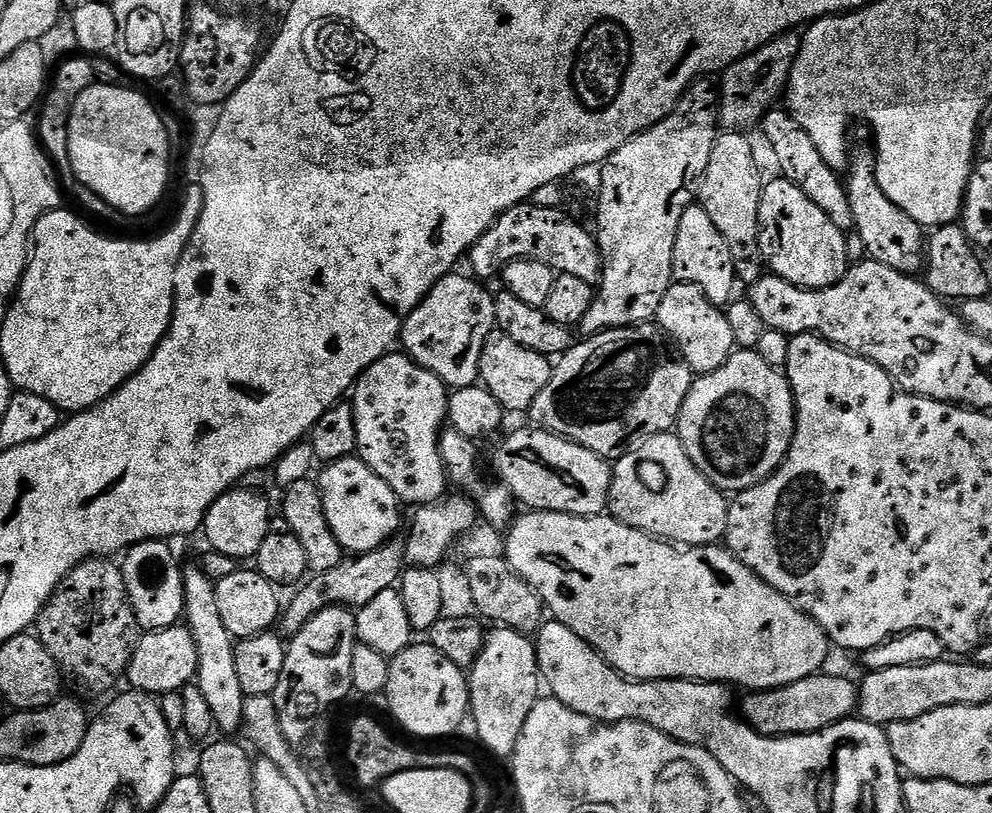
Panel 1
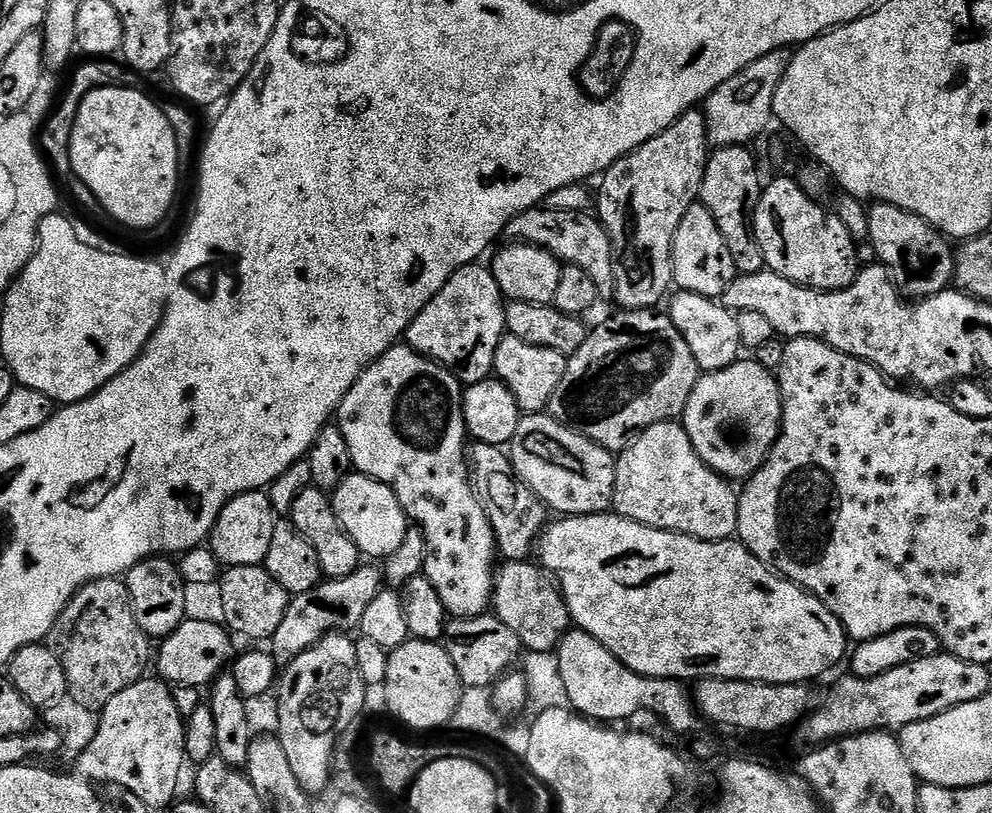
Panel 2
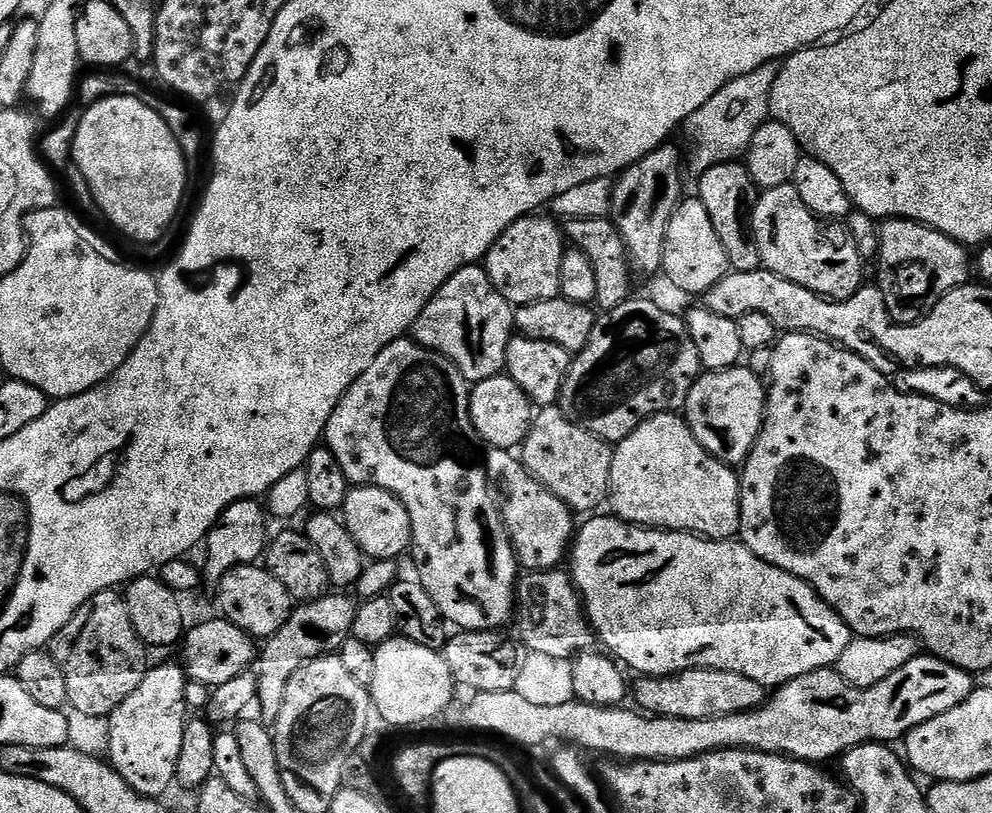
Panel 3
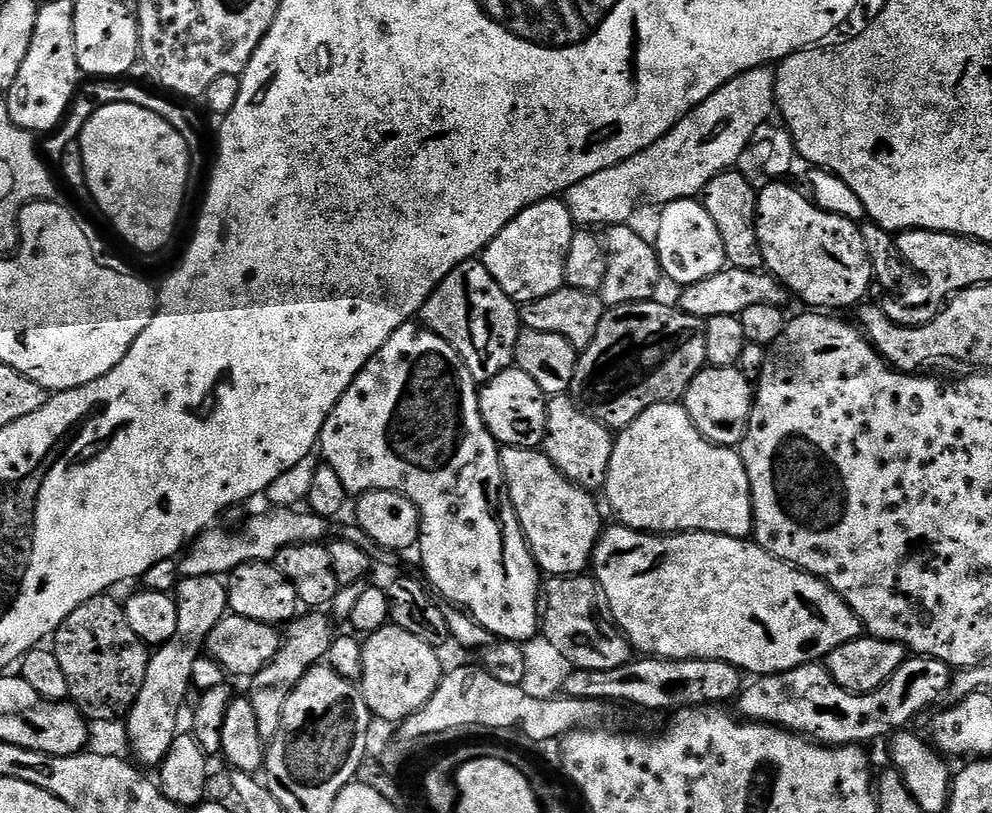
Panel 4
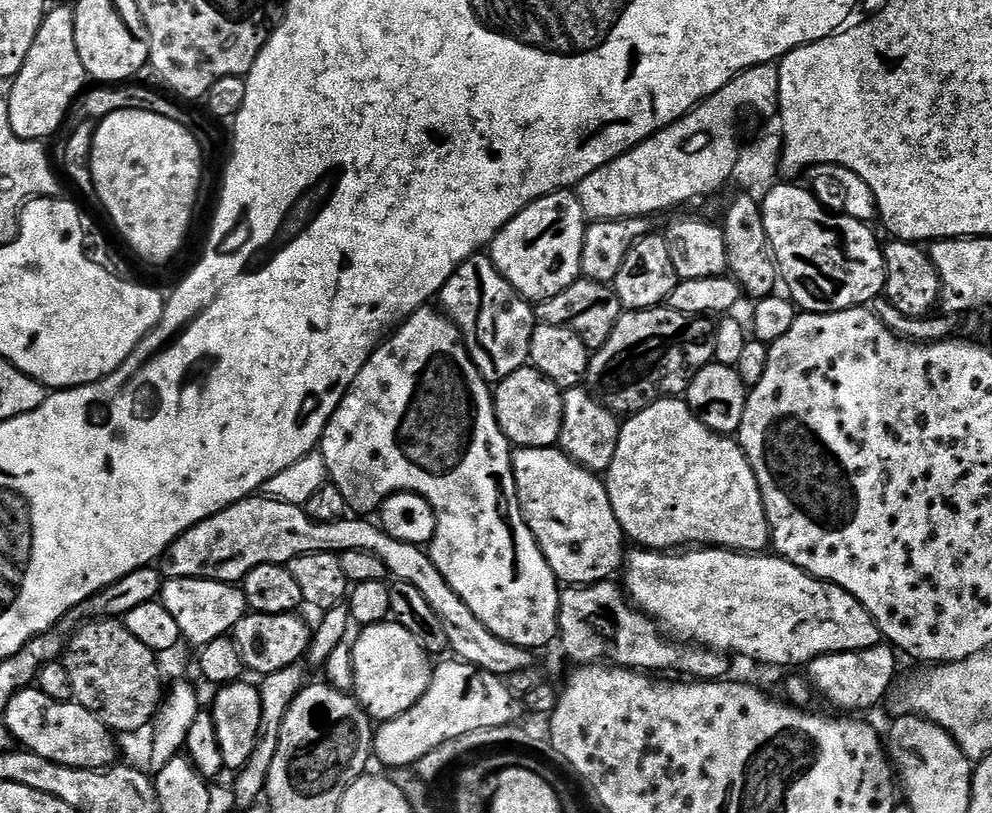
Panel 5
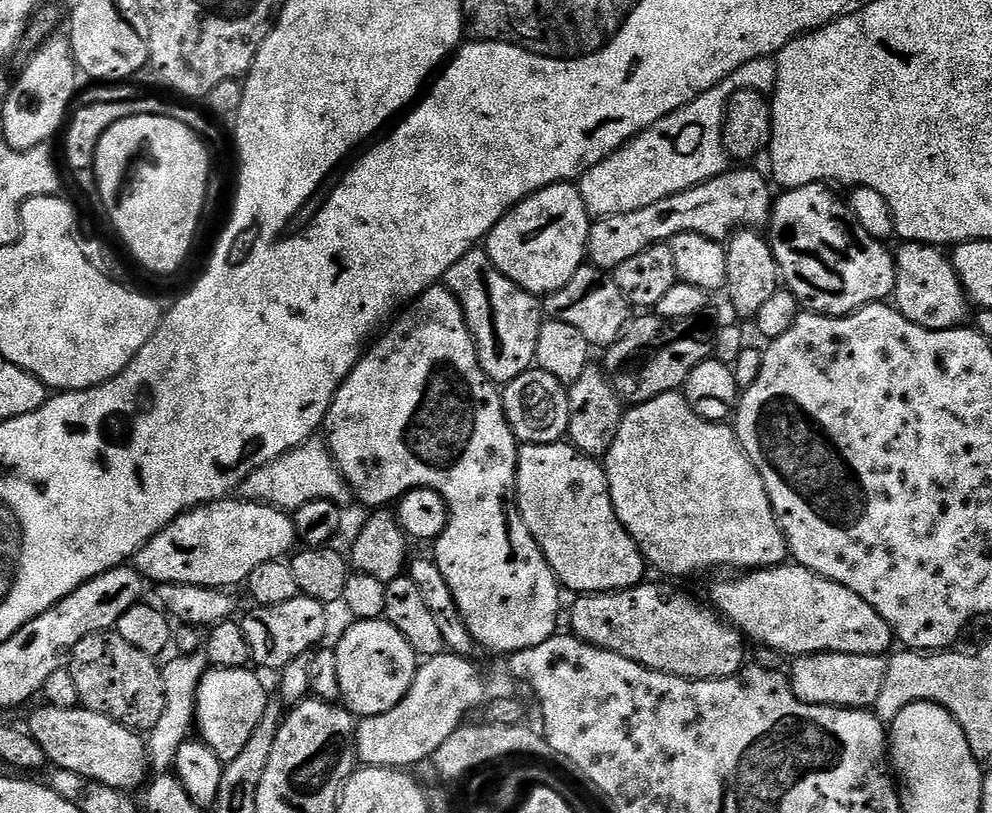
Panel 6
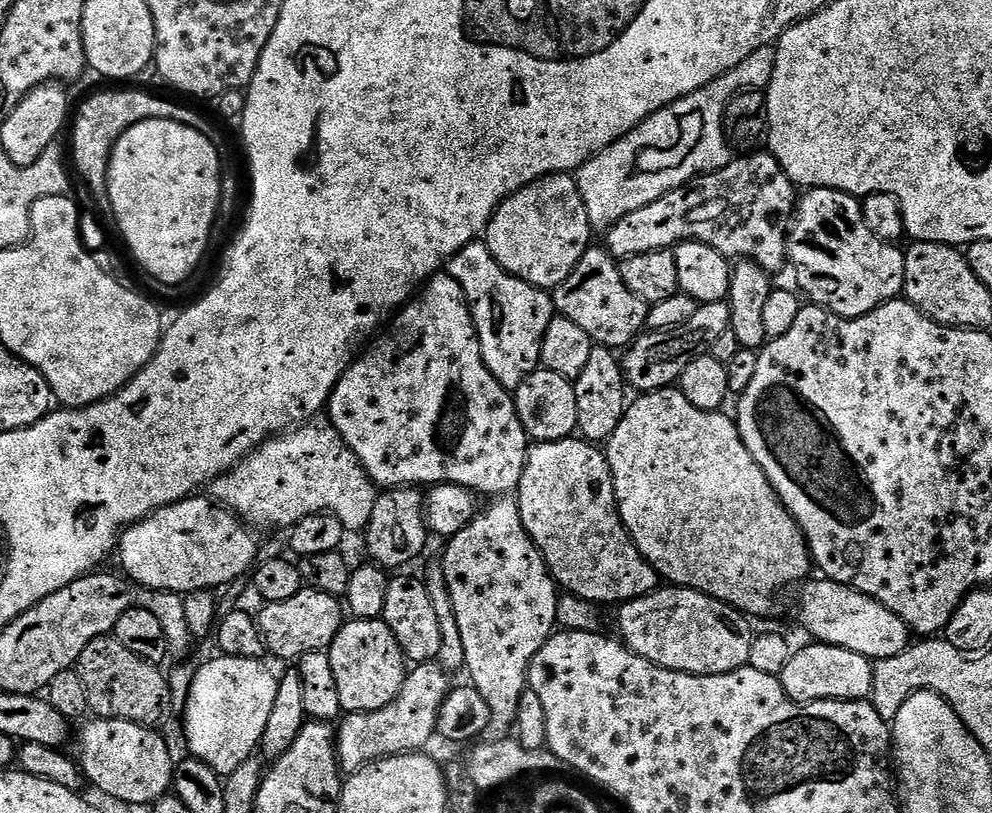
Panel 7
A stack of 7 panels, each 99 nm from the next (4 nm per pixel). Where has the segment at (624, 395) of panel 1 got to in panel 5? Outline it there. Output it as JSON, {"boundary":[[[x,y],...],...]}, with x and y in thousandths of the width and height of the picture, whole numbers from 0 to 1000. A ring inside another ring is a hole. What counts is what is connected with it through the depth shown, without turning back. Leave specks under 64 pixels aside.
{"boundary":[[[672,376],[629,384],[615,416],[596,434],[591,476],[626,514],[664,492],[689,488],[704,455],[719,446],[721,415],[722,399],[713,389],[693,389]]]}

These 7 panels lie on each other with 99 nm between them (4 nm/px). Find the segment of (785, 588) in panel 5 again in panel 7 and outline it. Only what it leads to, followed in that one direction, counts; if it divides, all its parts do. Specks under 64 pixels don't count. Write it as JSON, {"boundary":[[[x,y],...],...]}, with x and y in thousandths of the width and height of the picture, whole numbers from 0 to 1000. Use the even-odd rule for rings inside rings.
{"boundary":[[[834,711],[826,712],[811,717],[810,729],[806,733],[806,768],[819,781],[816,784],[820,788],[861,800],[861,804],[869,804],[880,814],[901,809],[914,800],[917,774],[901,750],[857,721]]]}

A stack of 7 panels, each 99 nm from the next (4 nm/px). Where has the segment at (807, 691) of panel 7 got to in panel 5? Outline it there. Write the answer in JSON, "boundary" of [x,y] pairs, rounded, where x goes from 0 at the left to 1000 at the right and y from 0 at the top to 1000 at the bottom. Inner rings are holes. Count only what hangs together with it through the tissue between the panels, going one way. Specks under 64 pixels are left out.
{"boundary":[[[891,790],[868,802],[838,802],[813,818],[813,835],[843,871],[879,871],[887,860],[890,862],[904,840],[903,811],[904,803]]]}

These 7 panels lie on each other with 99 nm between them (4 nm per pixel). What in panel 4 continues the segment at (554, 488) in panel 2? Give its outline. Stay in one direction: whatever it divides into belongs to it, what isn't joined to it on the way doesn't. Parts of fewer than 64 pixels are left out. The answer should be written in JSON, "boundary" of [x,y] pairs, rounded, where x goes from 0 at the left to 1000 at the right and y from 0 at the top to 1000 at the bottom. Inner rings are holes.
{"boundary":[[[576,486],[558,487],[552,492],[550,534],[546,555],[565,582],[575,593],[582,595],[584,600],[608,601],[615,578],[618,540],[618,528],[595,514],[582,499]]]}

